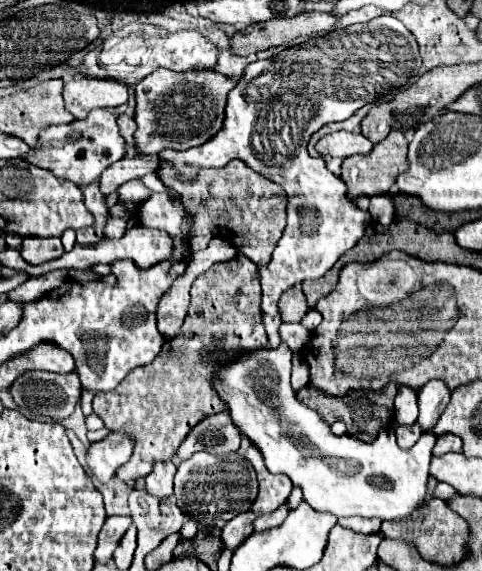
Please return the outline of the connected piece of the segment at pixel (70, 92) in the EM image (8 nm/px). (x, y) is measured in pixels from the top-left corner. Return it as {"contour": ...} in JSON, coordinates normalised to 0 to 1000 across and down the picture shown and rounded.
{"contour":[[[168,135],[135,145],[131,173],[135,173],[135,191],[156,208],[172,208],[193,191],[247,187],[263,180],[263,152],[243,142]]]}

